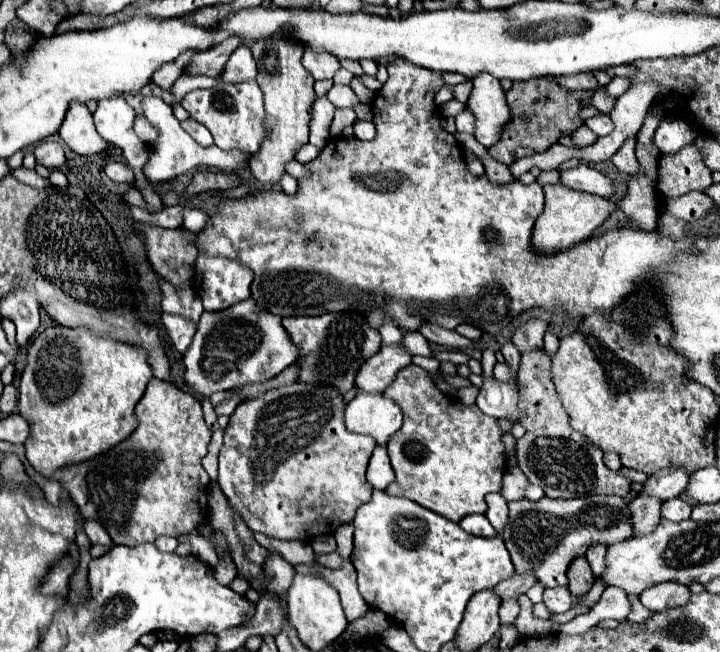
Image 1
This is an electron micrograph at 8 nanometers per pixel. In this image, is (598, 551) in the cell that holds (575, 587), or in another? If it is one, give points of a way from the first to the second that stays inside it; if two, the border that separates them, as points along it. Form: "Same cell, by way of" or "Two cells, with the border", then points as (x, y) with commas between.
Two cells, with the border (586, 557), (588, 559), (590, 568), (592, 569), (593, 575), (597, 579)

